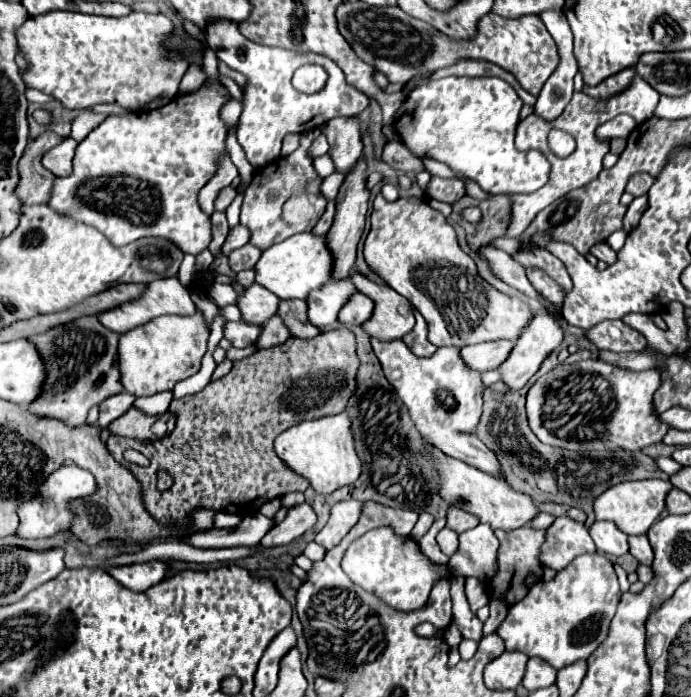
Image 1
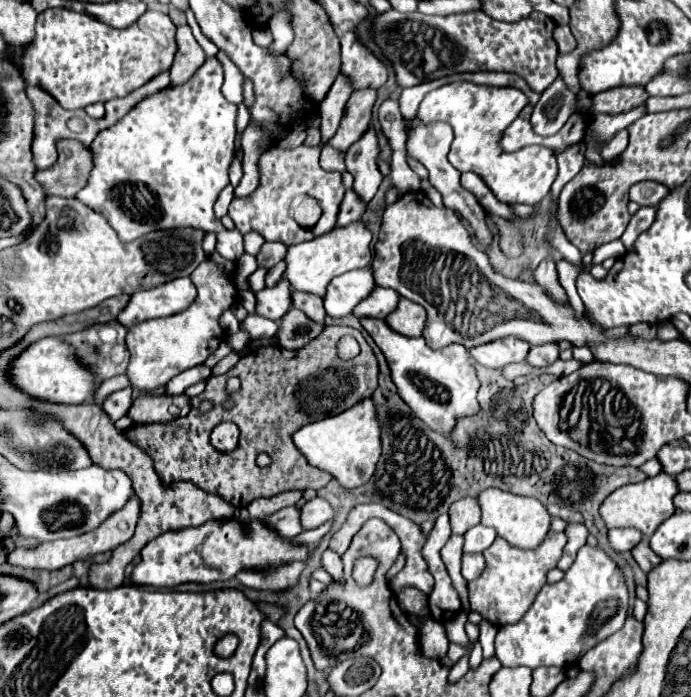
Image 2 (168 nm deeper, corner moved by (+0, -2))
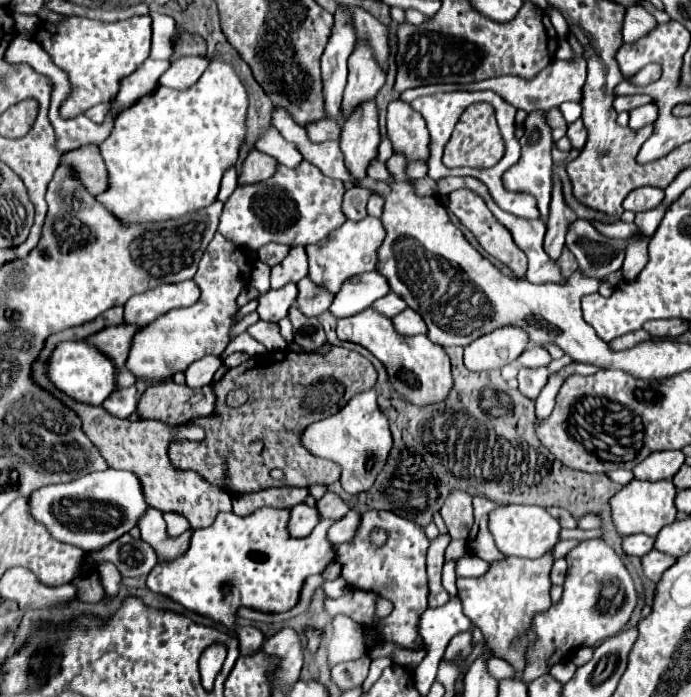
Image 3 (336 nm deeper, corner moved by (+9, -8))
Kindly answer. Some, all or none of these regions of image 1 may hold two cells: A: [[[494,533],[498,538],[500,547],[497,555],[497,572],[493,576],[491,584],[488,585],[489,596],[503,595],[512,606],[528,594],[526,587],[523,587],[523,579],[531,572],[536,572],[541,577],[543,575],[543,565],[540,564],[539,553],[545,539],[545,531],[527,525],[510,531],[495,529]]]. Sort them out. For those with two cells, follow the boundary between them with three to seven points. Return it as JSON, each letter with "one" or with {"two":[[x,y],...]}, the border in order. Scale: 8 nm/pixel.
{"A":"one"}

